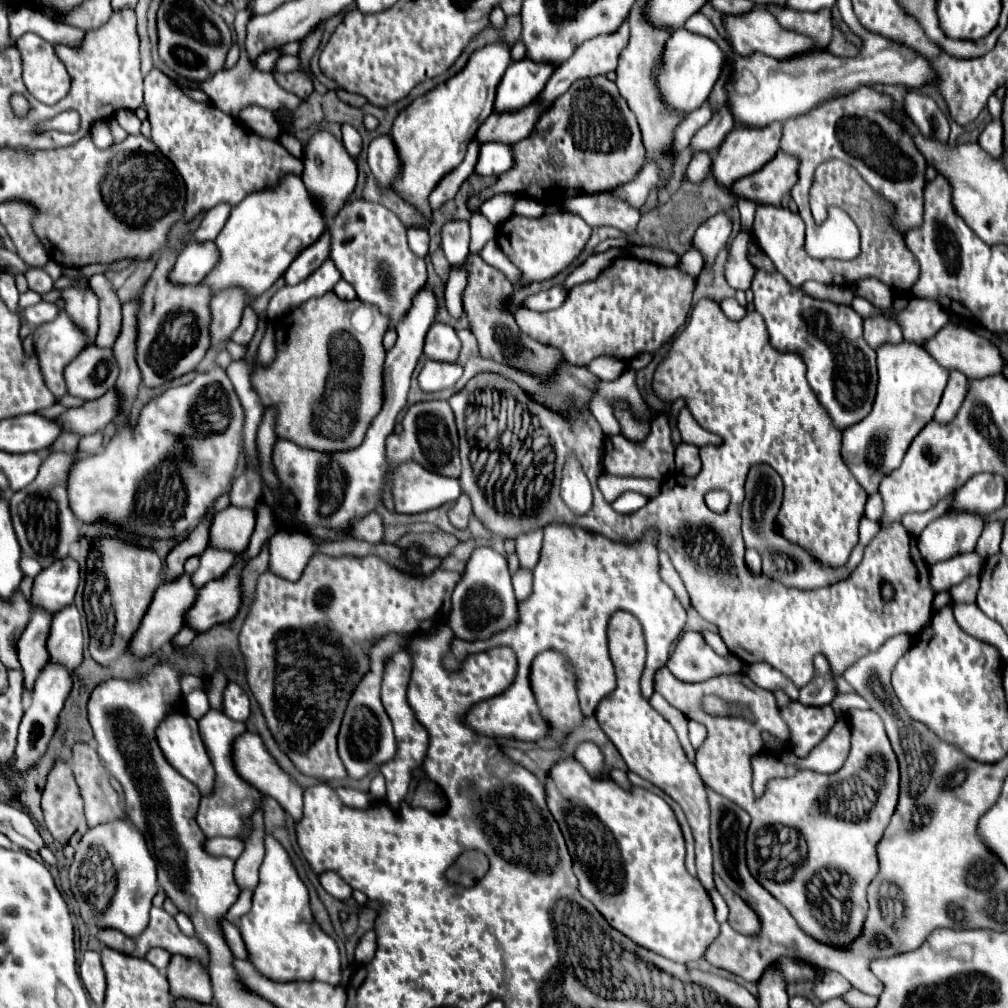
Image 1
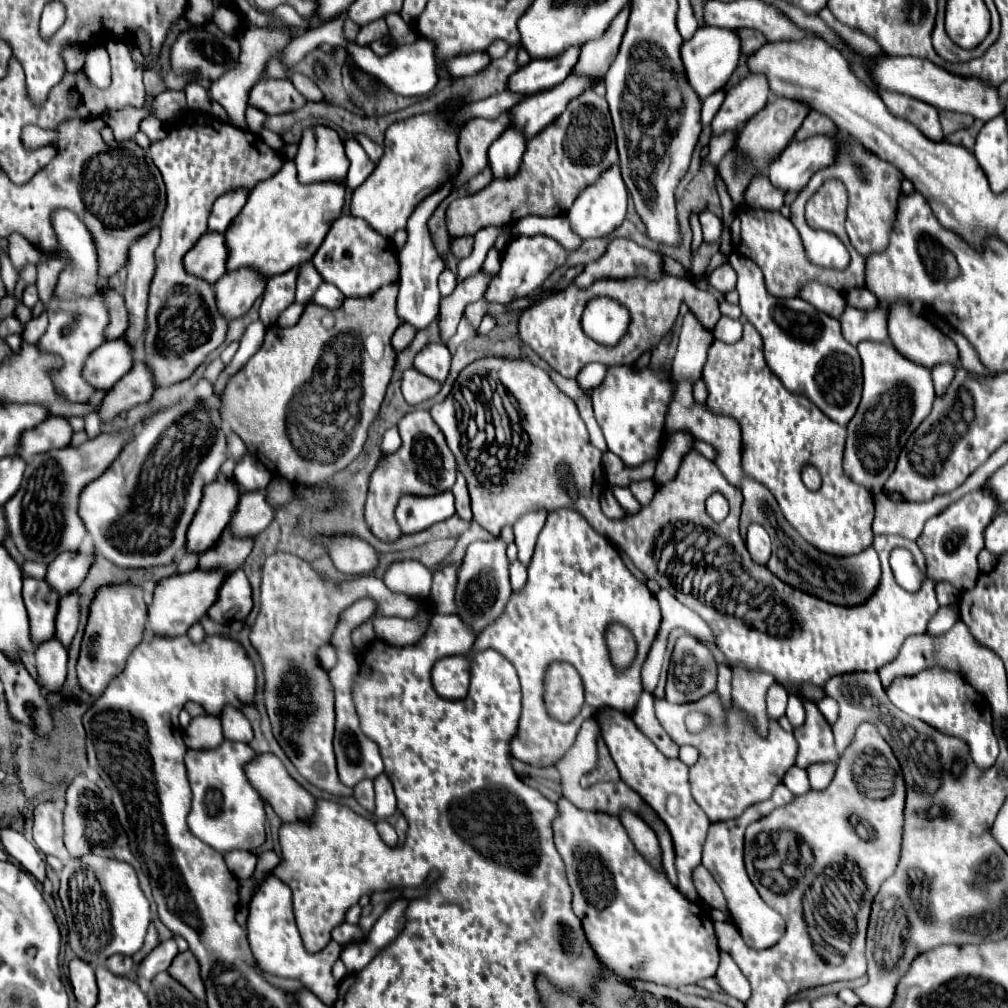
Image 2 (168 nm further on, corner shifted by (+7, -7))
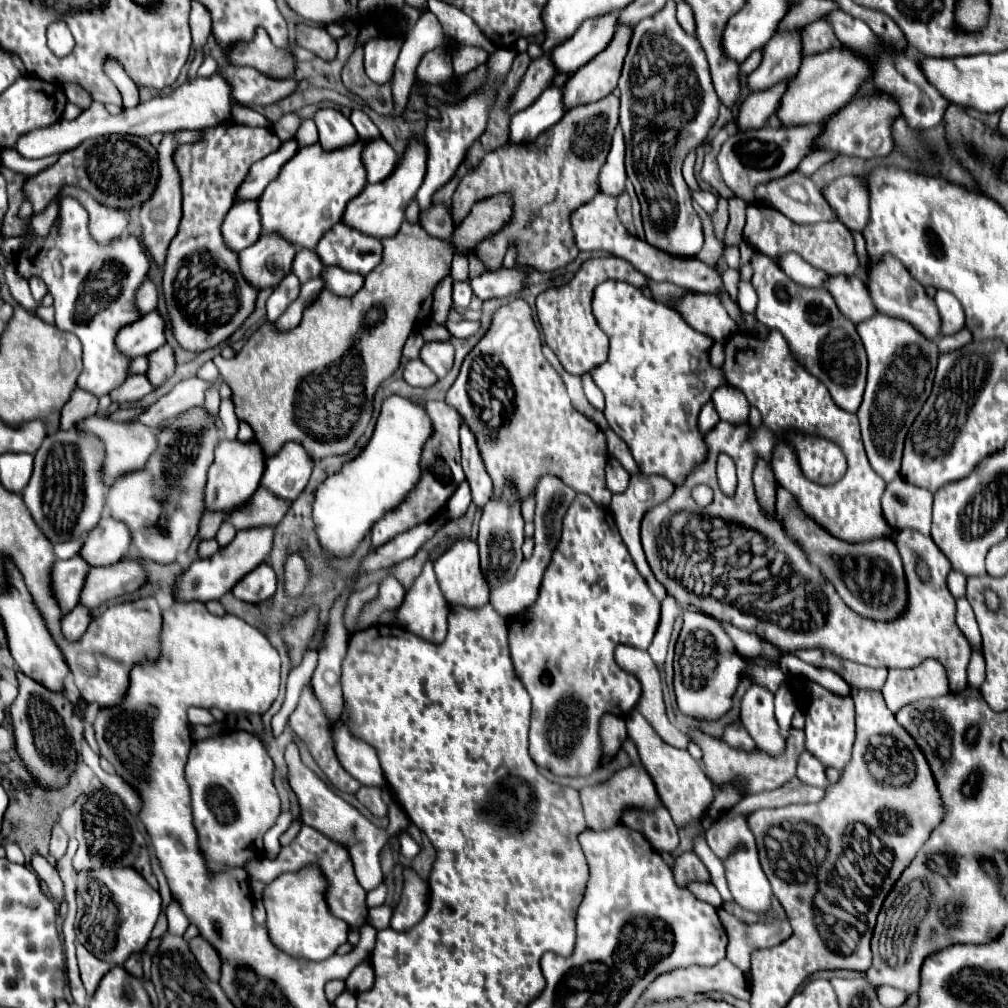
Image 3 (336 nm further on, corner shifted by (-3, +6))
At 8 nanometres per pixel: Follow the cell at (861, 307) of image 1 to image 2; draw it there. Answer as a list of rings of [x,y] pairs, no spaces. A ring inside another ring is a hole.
[[[809,283],[801,289],[799,293],[801,299],[813,303],[819,311],[825,311],[827,315],[833,315],[835,319],[839,319],[847,307],[845,297],[829,287],[821,287],[819,283]]]

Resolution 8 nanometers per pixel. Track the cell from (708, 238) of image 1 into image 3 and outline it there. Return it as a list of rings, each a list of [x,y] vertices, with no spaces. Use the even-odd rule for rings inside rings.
[[[691,190],[691,198],[707,212],[707,214],[713,214],[715,208],[717,208],[717,198],[711,194],[711,192],[703,192],[703,190]]]

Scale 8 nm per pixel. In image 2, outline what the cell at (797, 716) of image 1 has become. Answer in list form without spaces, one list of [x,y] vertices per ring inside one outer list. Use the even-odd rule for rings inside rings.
[[[805,701],[805,711],[807,711],[807,719],[801,727],[793,729],[793,735],[799,743],[799,751],[797,751],[797,767],[805,769],[811,763],[821,763],[821,761],[837,761],[839,755],[835,751],[835,743],[833,743],[833,733],[831,733],[831,725],[825,721],[825,717],[821,715],[821,711],[817,709],[815,703]]]

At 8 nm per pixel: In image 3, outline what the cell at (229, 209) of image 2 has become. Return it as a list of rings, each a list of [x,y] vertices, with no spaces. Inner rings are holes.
[[[291,138],[291,140],[283,142],[283,146],[281,146],[279,150],[271,152],[267,158],[255,162],[255,164],[251,166],[251,170],[249,170],[249,174],[247,174],[247,178],[245,178],[245,182],[241,184],[241,188],[239,188],[239,192],[237,192],[237,200],[259,198],[259,194],[263,194],[263,190],[267,188],[267,184],[277,178],[277,174],[279,174],[279,170],[283,168],[283,164],[289,162],[289,160],[295,156],[297,150],[299,150],[297,140]]]

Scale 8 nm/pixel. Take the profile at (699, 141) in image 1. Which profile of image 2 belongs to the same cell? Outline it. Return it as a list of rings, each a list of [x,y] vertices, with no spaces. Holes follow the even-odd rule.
[[[749,73],[739,85],[731,87],[725,93],[725,101],[711,123],[711,133],[723,135],[727,131],[743,127],[757,111],[761,111],[767,105],[767,97],[767,79],[763,75]]]

